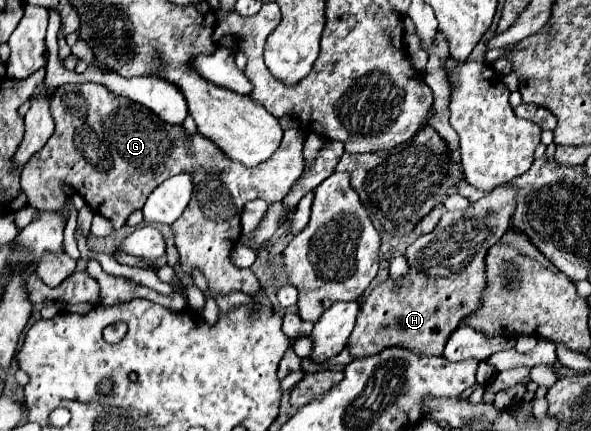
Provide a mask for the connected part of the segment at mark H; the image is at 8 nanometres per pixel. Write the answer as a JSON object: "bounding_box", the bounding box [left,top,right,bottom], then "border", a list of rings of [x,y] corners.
{"bounding_box":[348,185,518,359],"border":[[[502,185],[500,189],[494,189],[492,193],[486,193],[480,201],[472,203],[464,211],[448,211],[442,215],[434,231],[418,237],[406,251],[408,263],[412,263],[412,273],[408,273],[408,281],[404,281],[404,289],[394,291],[388,281],[378,285],[362,305],[356,327],[348,339],[348,351],[352,359],[362,359],[380,353],[380,349],[386,349],[388,345],[408,345],[408,349],[416,349],[420,353],[442,353],[444,343],[448,335],[460,325],[460,321],[476,311],[480,293],[484,289],[484,257],[488,249],[502,237],[504,229],[510,225],[510,217],[518,205],[516,187]]]}

